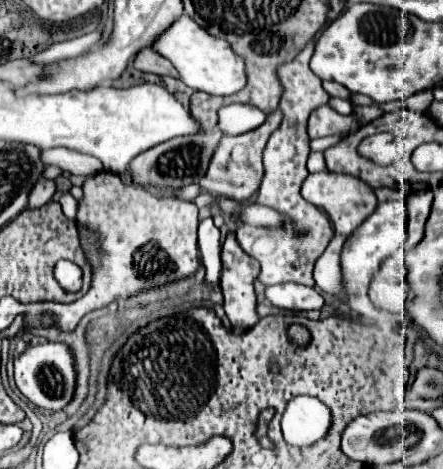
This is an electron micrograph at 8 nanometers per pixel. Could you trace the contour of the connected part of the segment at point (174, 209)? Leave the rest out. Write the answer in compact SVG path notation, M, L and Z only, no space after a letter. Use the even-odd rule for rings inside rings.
M101 172L93 178L87 178L83 192L85 198L79 202L77 222L83 222L83 226L99 238L99 268L93 268L91 288L85 296L71 304L43 302L25 306L25 328L37 328L43 318L53 316L51 328L73 332L85 314L105 308L119 298L131 298L143 290L189 278L199 268L197 206L193 202L157 200L145 190L121 184L121 178L111 172ZM91 184L97 184L93 192Z

